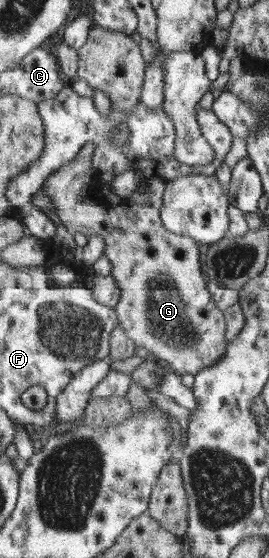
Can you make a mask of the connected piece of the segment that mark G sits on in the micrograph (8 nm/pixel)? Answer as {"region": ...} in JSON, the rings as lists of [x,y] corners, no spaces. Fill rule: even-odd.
{"region":[[[89,144],[76,156],[76,159],[65,165],[43,185],[43,193],[53,199],[54,211],[65,227],[74,233],[100,235],[105,241],[107,257],[113,264],[112,274],[122,290],[122,297],[117,304],[120,325],[125,333],[133,339],[137,346],[147,348],[149,353],[161,360],[169,362],[178,374],[190,373],[196,376],[201,370],[219,363],[227,353],[226,317],[208,291],[208,283],[203,279],[201,271],[201,253],[197,240],[185,235],[177,235],[167,230],[161,222],[163,208],[163,191],[165,182],[148,179],[140,189],[129,199],[116,207],[99,203],[99,199],[84,194],[86,181],[102,178],[101,171],[93,165],[93,153],[96,146]]]}

